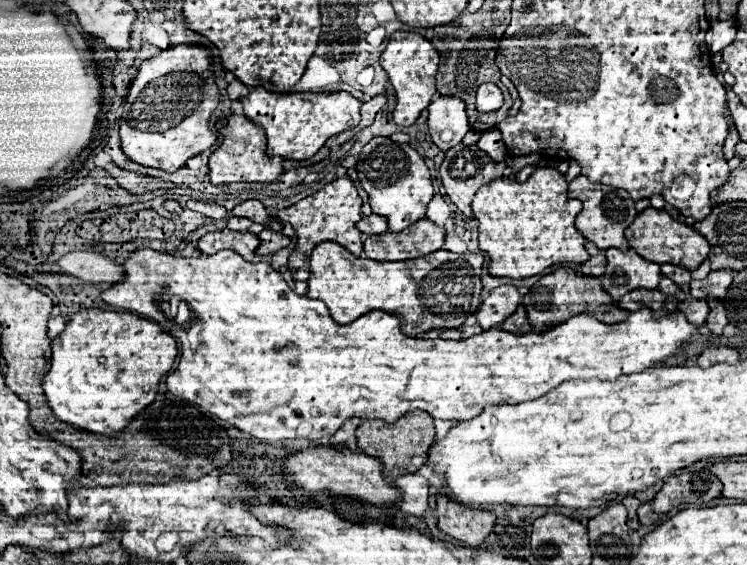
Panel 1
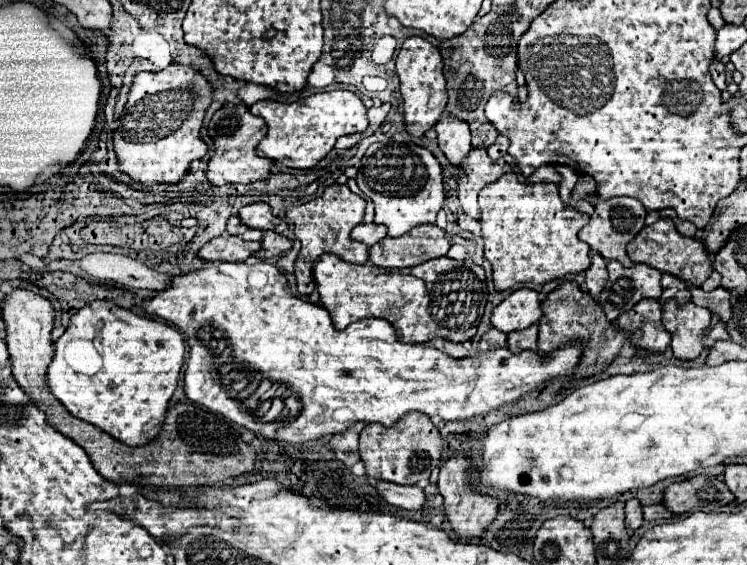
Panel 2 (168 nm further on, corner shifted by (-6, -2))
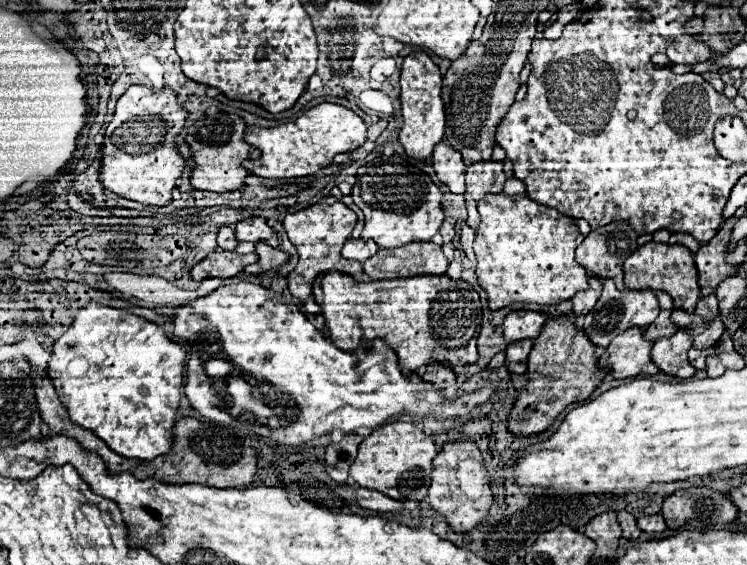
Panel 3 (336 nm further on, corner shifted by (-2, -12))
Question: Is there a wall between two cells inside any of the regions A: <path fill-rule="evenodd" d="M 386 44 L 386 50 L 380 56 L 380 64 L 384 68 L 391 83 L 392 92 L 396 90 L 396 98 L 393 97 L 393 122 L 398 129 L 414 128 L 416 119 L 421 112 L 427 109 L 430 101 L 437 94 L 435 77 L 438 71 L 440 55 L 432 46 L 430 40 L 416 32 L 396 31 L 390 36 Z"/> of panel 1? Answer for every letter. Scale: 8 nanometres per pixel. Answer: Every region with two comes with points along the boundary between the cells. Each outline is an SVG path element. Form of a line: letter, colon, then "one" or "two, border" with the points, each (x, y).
A: one

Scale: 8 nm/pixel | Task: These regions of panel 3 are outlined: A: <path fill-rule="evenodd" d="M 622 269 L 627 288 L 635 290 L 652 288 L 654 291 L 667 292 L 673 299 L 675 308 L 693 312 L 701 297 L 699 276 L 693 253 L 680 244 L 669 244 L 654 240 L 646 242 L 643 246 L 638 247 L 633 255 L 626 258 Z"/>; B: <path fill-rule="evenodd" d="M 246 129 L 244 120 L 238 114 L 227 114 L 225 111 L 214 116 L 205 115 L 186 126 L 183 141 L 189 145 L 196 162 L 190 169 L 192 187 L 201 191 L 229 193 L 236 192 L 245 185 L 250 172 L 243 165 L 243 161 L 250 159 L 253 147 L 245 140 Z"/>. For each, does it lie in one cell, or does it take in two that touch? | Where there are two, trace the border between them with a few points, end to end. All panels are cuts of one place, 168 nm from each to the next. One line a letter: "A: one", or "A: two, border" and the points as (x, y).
A: one
B: one

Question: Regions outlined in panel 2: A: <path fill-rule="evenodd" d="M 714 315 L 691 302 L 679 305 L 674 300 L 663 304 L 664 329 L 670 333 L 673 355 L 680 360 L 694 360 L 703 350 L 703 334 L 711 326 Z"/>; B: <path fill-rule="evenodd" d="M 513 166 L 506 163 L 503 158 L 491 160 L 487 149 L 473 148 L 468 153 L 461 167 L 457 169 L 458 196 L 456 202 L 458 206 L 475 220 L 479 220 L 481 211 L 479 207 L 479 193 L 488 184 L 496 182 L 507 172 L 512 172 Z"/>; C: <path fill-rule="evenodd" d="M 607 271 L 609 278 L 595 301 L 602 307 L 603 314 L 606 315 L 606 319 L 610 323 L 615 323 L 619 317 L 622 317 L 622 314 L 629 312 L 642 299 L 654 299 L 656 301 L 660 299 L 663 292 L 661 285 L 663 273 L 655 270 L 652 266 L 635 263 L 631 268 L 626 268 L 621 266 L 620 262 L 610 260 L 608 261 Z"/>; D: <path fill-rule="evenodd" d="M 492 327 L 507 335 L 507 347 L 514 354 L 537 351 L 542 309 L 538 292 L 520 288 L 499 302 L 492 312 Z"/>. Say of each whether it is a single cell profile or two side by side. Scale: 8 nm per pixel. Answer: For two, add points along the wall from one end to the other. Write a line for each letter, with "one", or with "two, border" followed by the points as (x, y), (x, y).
A: one
B: one
C: one
D: two, border (537, 323), (533, 323), (523, 329), (511, 331), (507, 335)

